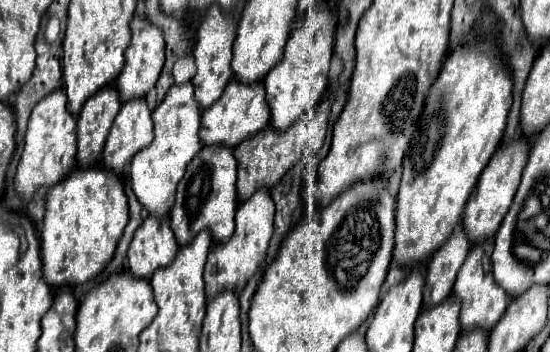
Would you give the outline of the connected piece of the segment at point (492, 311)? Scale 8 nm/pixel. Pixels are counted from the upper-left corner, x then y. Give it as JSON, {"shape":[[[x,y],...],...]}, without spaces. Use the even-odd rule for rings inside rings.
{"shape":[[[490,239],[490,243],[478,243],[478,247],[472,245],[464,265],[460,267],[458,279],[454,283],[454,291],[452,293],[462,303],[462,311],[460,311],[462,331],[474,331],[474,329],[490,331],[498,323],[502,313],[506,311],[506,305],[508,305],[506,291],[500,285],[496,285],[494,279],[492,279],[492,265],[490,265],[492,245],[494,245],[492,239]]]}

